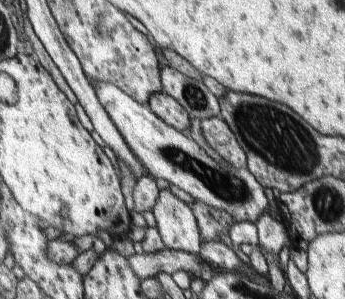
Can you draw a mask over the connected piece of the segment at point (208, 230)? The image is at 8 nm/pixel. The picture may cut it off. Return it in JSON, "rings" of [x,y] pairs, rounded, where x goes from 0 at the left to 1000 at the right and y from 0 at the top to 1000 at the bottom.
{"rings":[[[562,662],[545,686],[562,706],[565,729],[574,729],[588,809],[638,806],[641,783],[661,783],[672,746],[681,749],[678,729],[658,706],[635,702],[588,672]]]}

